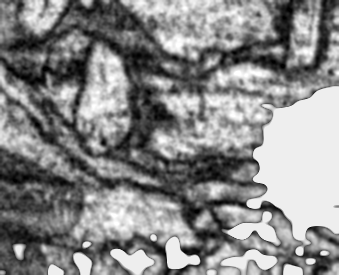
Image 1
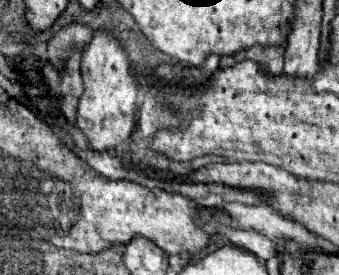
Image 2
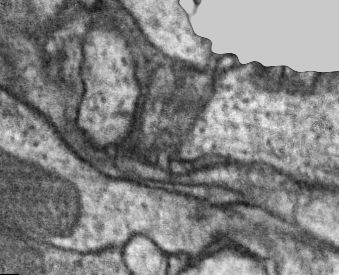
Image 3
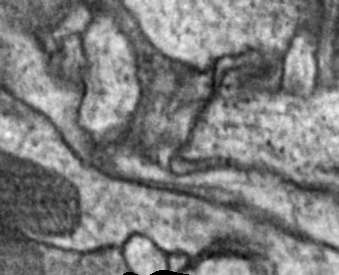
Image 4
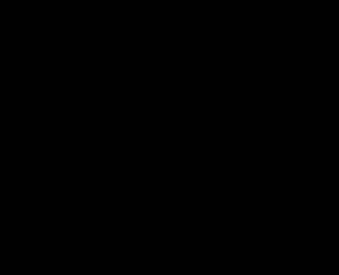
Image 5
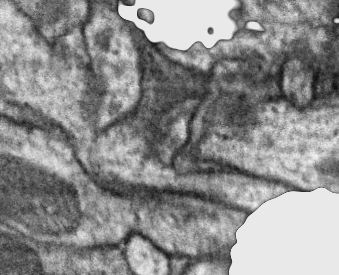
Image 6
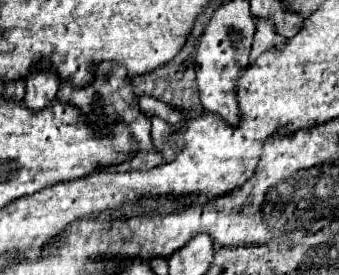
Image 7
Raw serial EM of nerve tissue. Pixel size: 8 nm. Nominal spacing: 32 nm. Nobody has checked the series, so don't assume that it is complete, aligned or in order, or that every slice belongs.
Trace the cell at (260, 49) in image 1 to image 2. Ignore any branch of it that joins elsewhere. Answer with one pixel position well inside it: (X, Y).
(272, 57)

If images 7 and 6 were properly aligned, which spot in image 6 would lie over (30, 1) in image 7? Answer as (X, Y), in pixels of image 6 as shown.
(308, 1)

